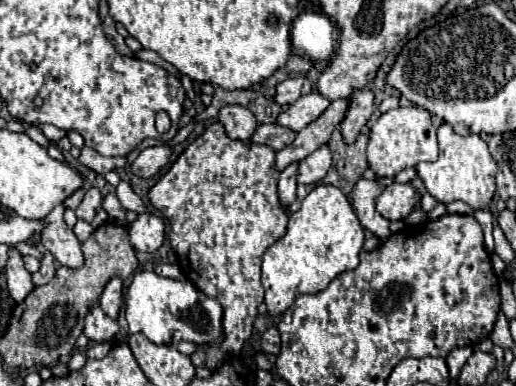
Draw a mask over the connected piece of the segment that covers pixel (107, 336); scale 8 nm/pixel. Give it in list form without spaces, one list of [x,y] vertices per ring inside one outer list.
[[[98,305],[88,311],[86,323],[84,323],[84,335],[90,341],[98,341],[98,343],[110,341],[118,333],[118,329],[120,329],[118,321],[110,319]]]

